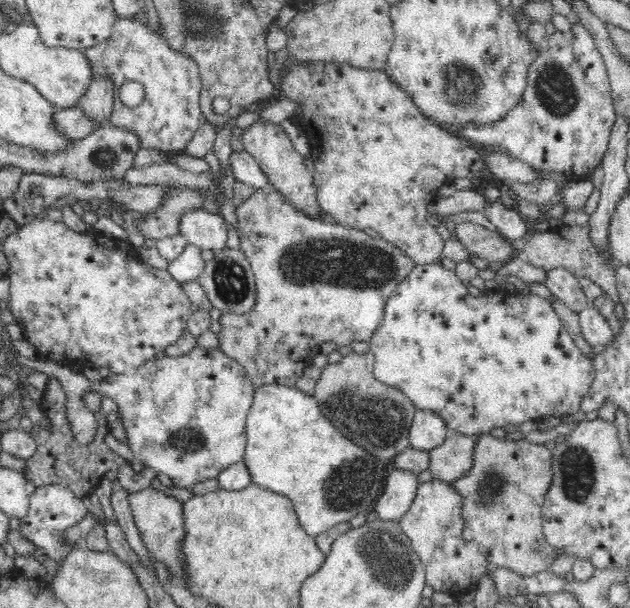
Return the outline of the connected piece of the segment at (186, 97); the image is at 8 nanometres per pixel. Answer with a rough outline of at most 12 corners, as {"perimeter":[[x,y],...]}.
{"perimeter":[[132,17],[82,52],[93,79],[140,82],[108,124],[175,154],[206,123],[194,58]]}

